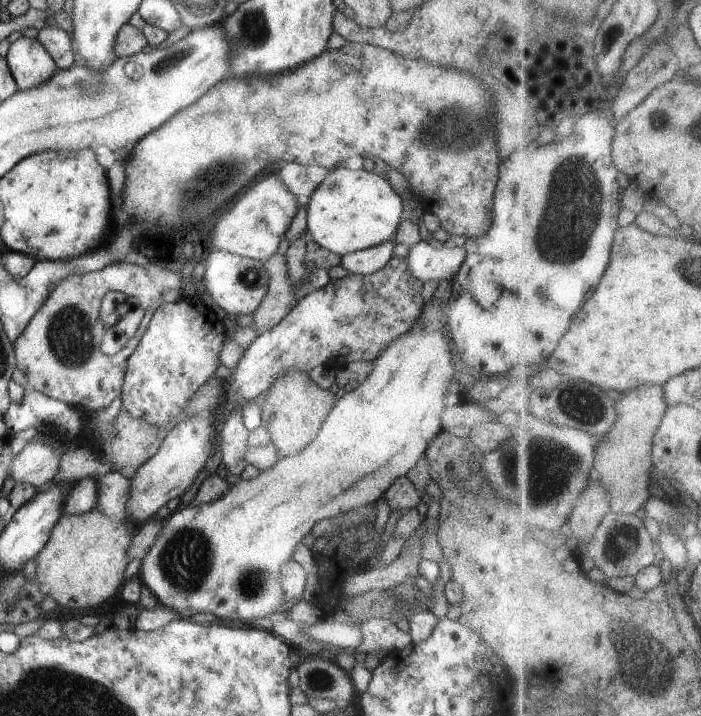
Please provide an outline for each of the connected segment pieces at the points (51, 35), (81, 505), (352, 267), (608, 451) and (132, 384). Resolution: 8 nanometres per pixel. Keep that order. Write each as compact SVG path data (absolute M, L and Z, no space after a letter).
M44 26L39 31L36 40L44 46L59 69L71 68L75 55L71 36L56 26Z
M86 478L76 482L68 488L68 496L64 500L62 516L84 514L96 509L96 498L98 498L98 484L96 479Z
M388 240L384 244L346 254L340 258L340 266L347 274L370 275L381 270L393 258L394 244L393 240Z
M646 384L642 388L630 390L618 402L618 422L615 428L598 446L596 469L601 474L604 486L612 496L612 511L618 514L630 514L650 502L652 470L655 466L654 448L658 430L670 408L664 386Z
M181 297L172 304L163 303L154 312L146 332L136 346L136 350L128 358L121 389L121 400L124 410L134 418L146 420L152 426L164 426L170 418L184 412L188 402L194 398L198 388L216 374L221 365L220 351L225 342L227 329L217 314L204 305L198 298Z

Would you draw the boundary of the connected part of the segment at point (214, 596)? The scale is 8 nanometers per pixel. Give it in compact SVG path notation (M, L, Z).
M430 301L426 304L422 308L422 312L420 312L420 316L418 316L418 320L414 324L414 328L410 328L410 332L406 332L406 335L402 334L402 336L398 336L398 340L392 340L380 352L380 356L373 361L374 368L368 374L368 378L360 383L358 388L353 392L348 392L342 398L334 400L334 406L328 412L328 416L326 416L324 422L322 422L320 432L318 432L316 438L304 450L300 450L294 456L279 458L278 462L272 468L264 472L261 471L255 478L240 478L237 483L230 485L228 492L222 498L218 498L214 502L198 504L198 506L184 505L179 510L172 512L171 516L165 520L164 528L158 534L156 542L152 544L148 553L141 560L142 566L140 566L139 573L136 576L143 587L148 588L154 594L160 607L167 607L178 614L182 613L182 610L190 610L190 612L196 613L211 613L219 620L224 620L228 623L248 622L250 624L250 622L255 622L258 618L270 616L270 614L276 612L276 609L285 603L284 598L286 598L286 594L284 594L284 588L282 588L281 584L282 568L292 560L294 550L301 544L301 540L313 530L314 525L323 519L339 516L342 512L349 512L359 507L378 502L378 500L384 497L386 490L398 478L407 475L414 466L417 466L420 458L425 457L424 452L426 452L428 444L443 431L440 414L446 408L444 396L446 396L448 388L456 384L456 379L460 375L452 368L452 356L449 355L452 345L448 343L451 341L448 332L446 332L448 312L450 312L448 303L438 304L436 302L434 304L434 302Z

